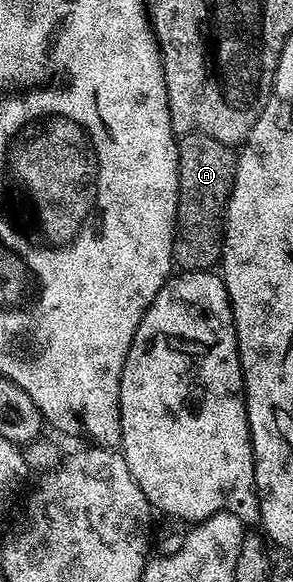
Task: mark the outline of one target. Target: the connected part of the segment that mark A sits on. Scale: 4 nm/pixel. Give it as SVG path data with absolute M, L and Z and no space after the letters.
M207 135L178 139L178 216L174 222L174 263L182 271L209 271L219 266L226 206L234 188L236 151Z

